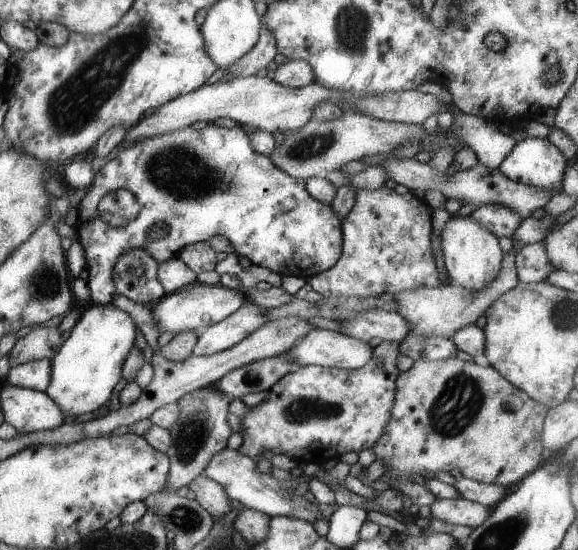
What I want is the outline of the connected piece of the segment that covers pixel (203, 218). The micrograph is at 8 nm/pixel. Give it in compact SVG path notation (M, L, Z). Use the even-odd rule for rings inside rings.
M207 123L204 128L198 132L189 127L185 127L176 131L166 132L160 135L153 135L148 139L143 139L138 143L132 144L130 147L122 148L114 158L105 162L98 172L93 175L92 184L86 188L86 193L80 200L77 207L77 222L75 224L75 232L79 244L82 246L86 263L87 279L86 283L90 290L90 302L93 305L104 305L111 303L113 296L116 294L115 285L112 282L111 265L115 259L131 249L143 249L154 258L158 264L167 260L170 256L177 256L178 252L188 244L196 242L206 242L208 238L215 235L221 235L226 238L234 248L235 254L247 258L249 262L259 266L265 266L269 270L273 270L275 274L299 276L308 279L318 272L327 270L338 258L341 250L342 236L341 223L339 216L332 211L330 205L317 202L307 191L304 181L292 176L286 175L279 170L266 156L256 153L249 144L247 130L240 125L231 128L220 127ZM287 196L296 200L295 207L288 211L281 208L282 200Z

